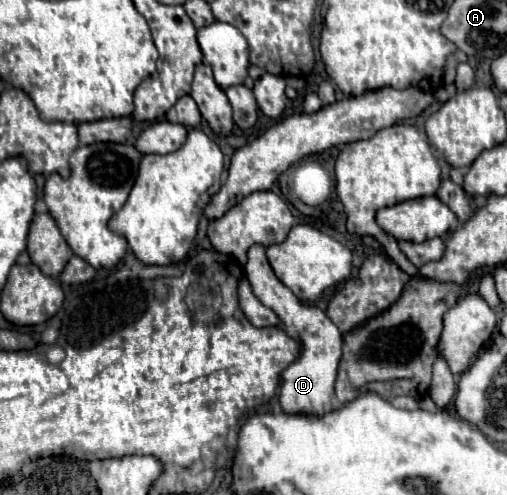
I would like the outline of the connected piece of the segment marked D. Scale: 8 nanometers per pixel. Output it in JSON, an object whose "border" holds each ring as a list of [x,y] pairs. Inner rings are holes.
{"border":[[[254,244],[248,250],[246,278],[248,278],[254,294],[258,296],[258,300],[276,312],[286,334],[290,338],[294,338],[302,348],[298,360],[292,362],[280,374],[280,406],[284,412],[292,412],[292,414],[298,414],[298,412],[318,414],[318,416],[326,414],[332,410],[334,380],[336,380],[338,362],[342,356],[342,334],[320,308],[302,306],[298,302],[298,298],[292,294],[292,290],[276,278],[264,252],[266,252],[266,248],[262,244]]]}

